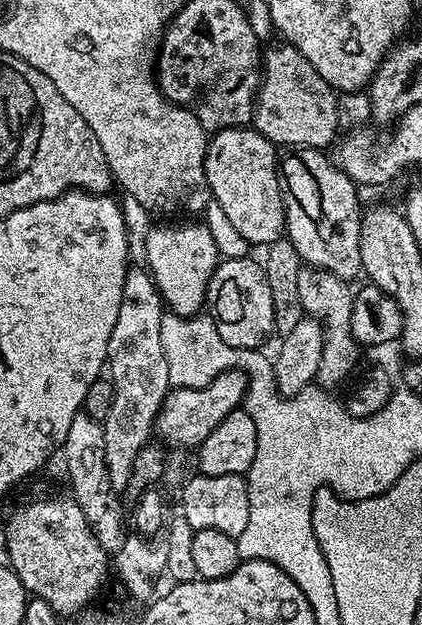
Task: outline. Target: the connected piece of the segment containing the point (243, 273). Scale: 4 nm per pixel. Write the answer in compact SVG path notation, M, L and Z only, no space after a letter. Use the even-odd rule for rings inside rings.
M251 256L230 257L221 260L208 284L207 308L212 321L218 327L218 335L235 349L260 349L273 332L274 299L270 299L270 283L264 274L264 266Z

